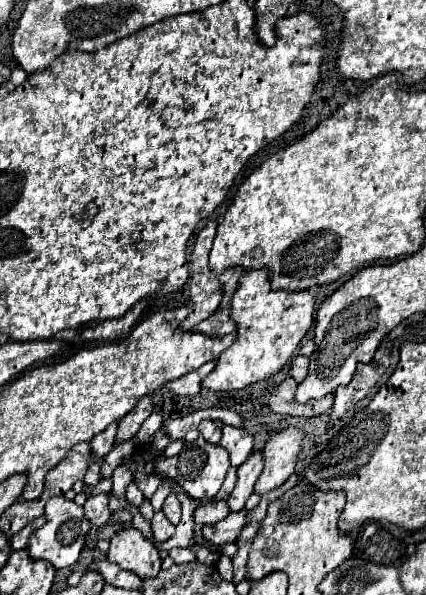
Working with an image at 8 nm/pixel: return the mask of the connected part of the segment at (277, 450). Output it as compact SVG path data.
M284 428L276 432L264 446L264 470L256 482L254 492L256 494L266 494L268 490L274 490L282 486L288 476L296 468L298 454L302 452L302 442L304 442L304 432L300 428Z

